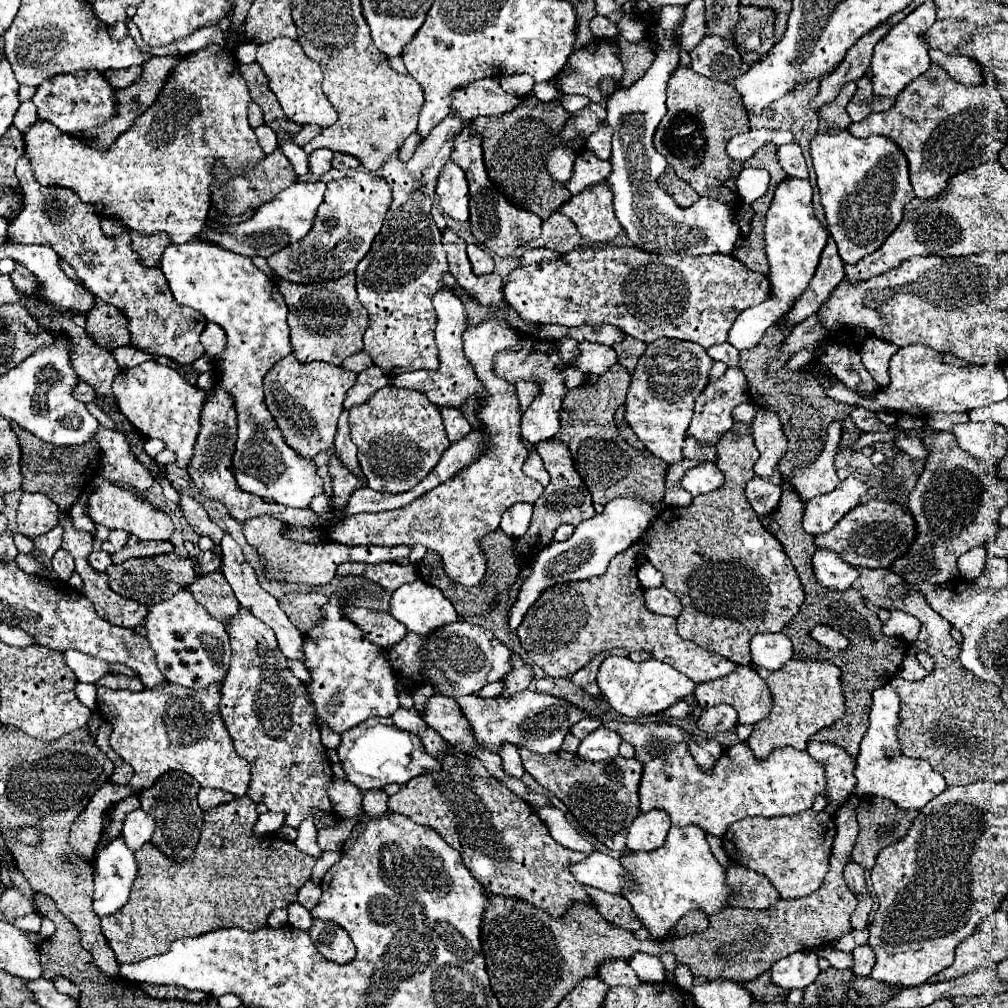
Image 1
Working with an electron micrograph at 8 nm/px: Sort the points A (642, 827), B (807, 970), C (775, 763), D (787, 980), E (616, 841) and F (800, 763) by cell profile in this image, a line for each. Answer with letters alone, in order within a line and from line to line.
A
B D
C F
E

